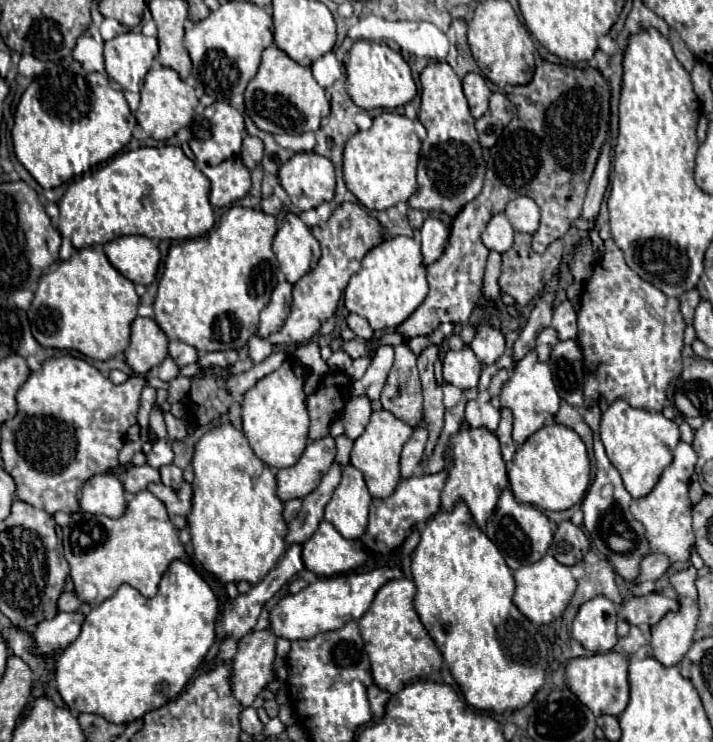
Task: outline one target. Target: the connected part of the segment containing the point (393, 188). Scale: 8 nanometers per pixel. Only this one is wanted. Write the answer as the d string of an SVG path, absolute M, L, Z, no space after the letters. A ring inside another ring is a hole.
M381 113L373 119L369 131L355 133L345 145L343 155L343 177L347 189L367 207L385 211L401 201L407 201L415 189L415 173L419 161L421 141L427 136L425 127L418 119L407 119L399 113Z

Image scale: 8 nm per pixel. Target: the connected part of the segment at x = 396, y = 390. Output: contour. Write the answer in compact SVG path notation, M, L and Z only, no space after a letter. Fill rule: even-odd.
M407 343L395 347L395 361L381 391L381 405L411 427L417 427L423 419L423 393L417 371L417 355Z

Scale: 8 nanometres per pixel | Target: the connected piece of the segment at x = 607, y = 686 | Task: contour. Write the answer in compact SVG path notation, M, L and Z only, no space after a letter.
M615 651L609 653L597 653L591 657L575 657L565 667L565 679L569 689L577 695L577 699L593 711L597 717L601 715L613 715L617 717L623 713L623 709L629 703L629 681L627 681L627 657L619 655Z

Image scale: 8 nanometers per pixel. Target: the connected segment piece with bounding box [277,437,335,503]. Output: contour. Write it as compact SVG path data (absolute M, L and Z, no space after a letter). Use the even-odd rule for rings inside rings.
M323 437L319 441L311 441L301 459L287 469L279 469L277 473L277 497L285 503L289 499L303 499L309 495L321 481L321 477L329 471L335 457L335 441L333 437Z

